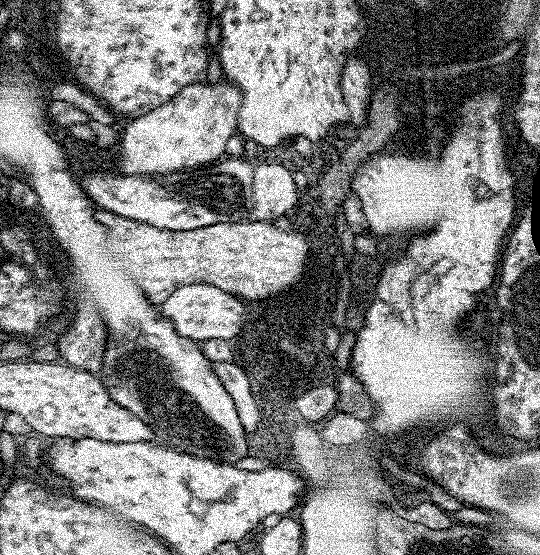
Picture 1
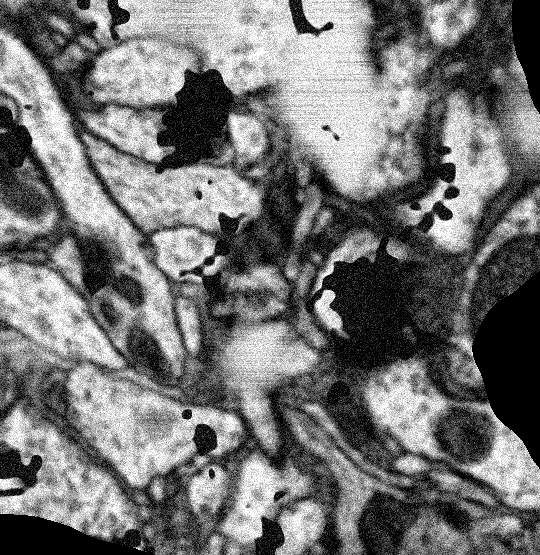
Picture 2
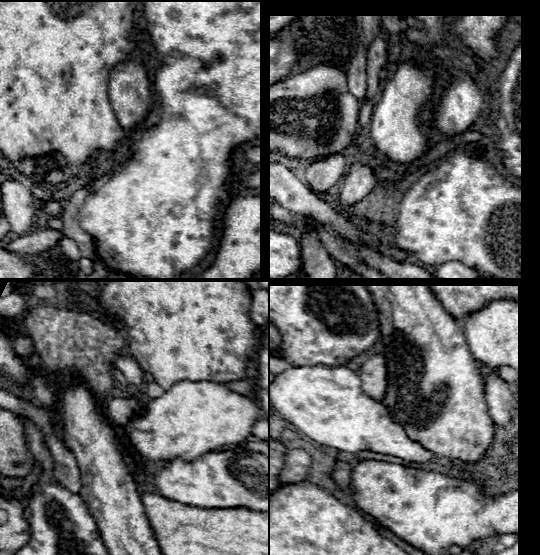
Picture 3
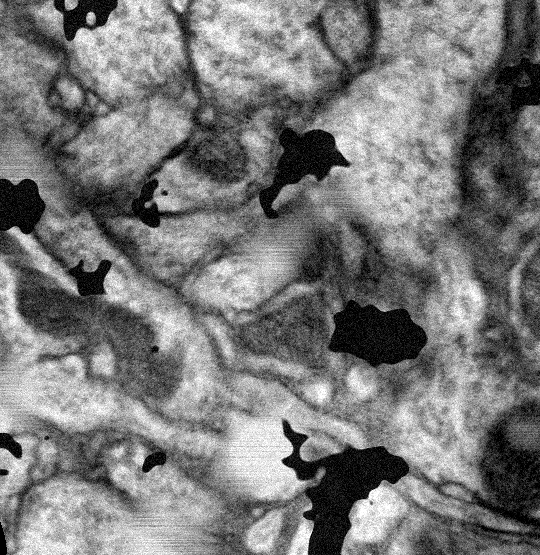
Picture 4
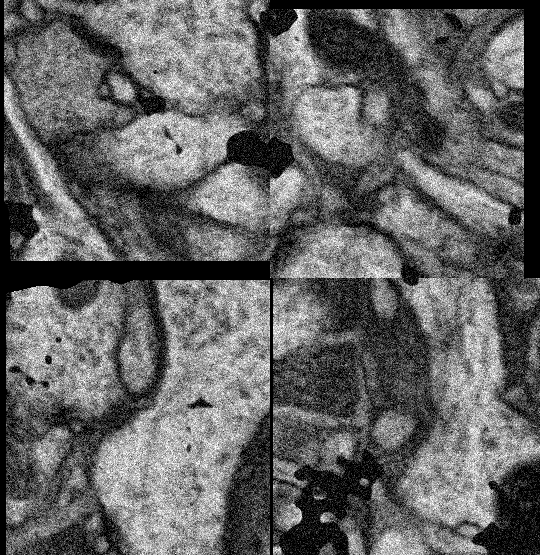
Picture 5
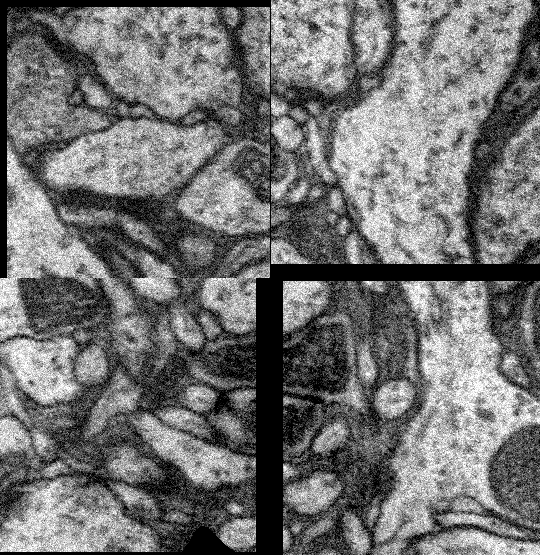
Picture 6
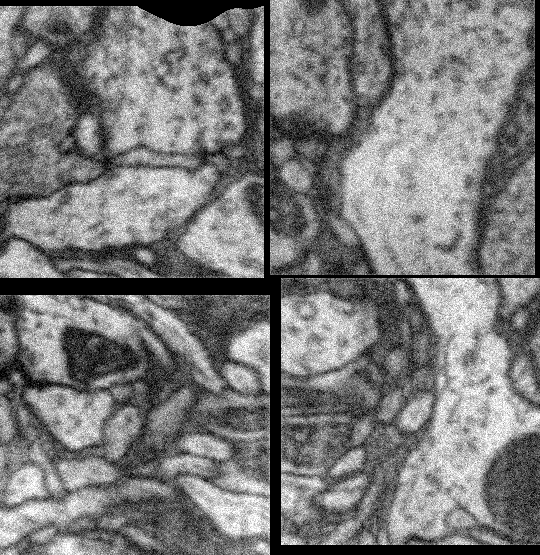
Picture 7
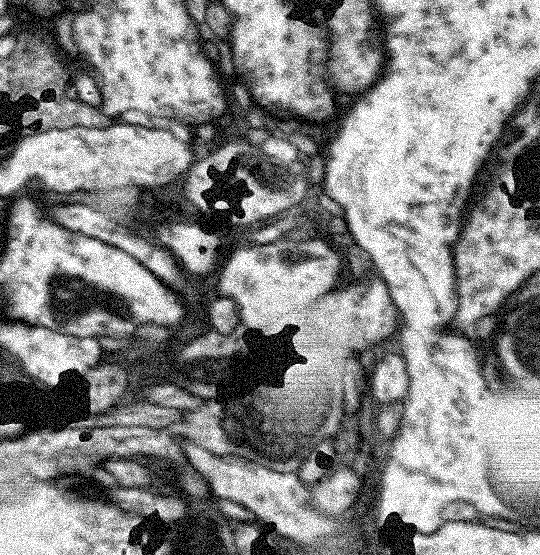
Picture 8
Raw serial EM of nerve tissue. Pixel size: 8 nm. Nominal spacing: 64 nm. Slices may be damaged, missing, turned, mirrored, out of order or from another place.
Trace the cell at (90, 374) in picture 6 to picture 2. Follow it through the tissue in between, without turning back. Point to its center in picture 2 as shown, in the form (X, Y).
(68, 257)

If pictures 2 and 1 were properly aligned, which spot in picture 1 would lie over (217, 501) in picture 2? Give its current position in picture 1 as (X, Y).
(288, 552)

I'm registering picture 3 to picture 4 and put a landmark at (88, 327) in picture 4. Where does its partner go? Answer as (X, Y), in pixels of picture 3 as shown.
(369, 345)

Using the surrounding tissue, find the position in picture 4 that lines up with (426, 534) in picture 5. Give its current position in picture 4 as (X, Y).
(410, 488)

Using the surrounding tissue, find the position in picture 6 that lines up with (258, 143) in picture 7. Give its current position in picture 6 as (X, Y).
(257, 109)

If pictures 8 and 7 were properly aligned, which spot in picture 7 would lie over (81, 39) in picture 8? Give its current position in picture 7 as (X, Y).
(95, 73)

